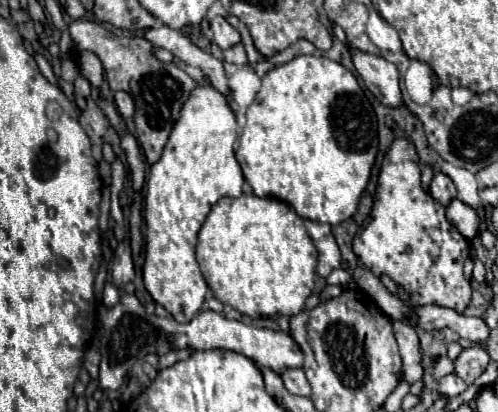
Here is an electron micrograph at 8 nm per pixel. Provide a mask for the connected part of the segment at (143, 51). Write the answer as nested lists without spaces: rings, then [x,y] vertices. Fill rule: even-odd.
[[[72,21],[70,37],[74,45],[82,51],[92,51],[98,55],[98,59],[104,65],[106,81],[112,91],[128,91],[136,103],[134,123],[136,123],[136,139],[138,145],[144,151],[144,157],[148,165],[154,165],[164,149],[164,143],[172,131],[172,123],[176,121],[176,115],[180,113],[180,107],[184,99],[188,99],[192,87],[196,87],[196,81],[184,73],[174,63],[162,63],[152,55],[152,43],[146,41],[140,35],[130,37],[118,37],[110,33],[106,27],[94,21]]]

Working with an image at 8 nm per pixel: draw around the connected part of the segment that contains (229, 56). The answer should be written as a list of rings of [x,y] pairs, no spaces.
[[[236,45],[228,51],[224,51],[224,59],[228,63],[234,63],[234,65],[248,65],[248,57],[246,57],[246,51],[244,51],[244,45]]]

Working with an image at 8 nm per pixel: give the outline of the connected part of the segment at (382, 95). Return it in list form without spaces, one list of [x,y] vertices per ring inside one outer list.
[[[350,49],[350,55],[358,75],[364,79],[364,85],[382,105],[394,107],[402,101],[398,87],[398,71],[394,63],[386,61],[384,57],[364,53],[360,49]]]

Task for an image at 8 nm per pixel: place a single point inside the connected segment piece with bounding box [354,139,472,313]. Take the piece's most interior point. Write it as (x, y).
(409, 240)

